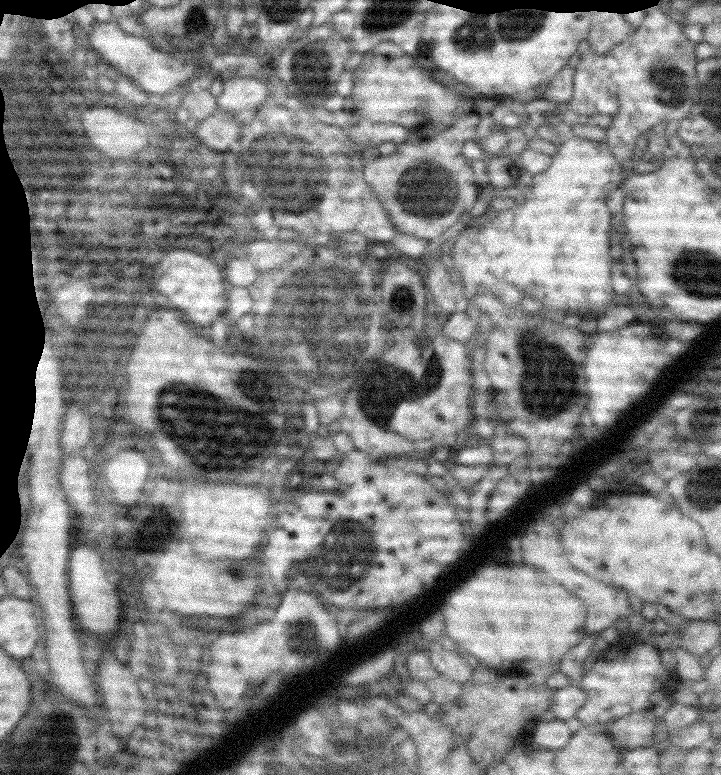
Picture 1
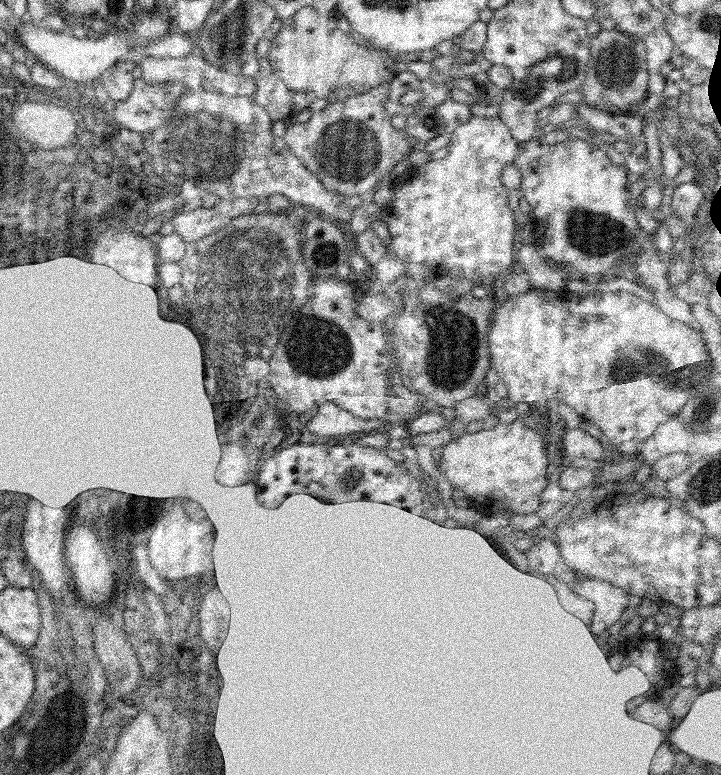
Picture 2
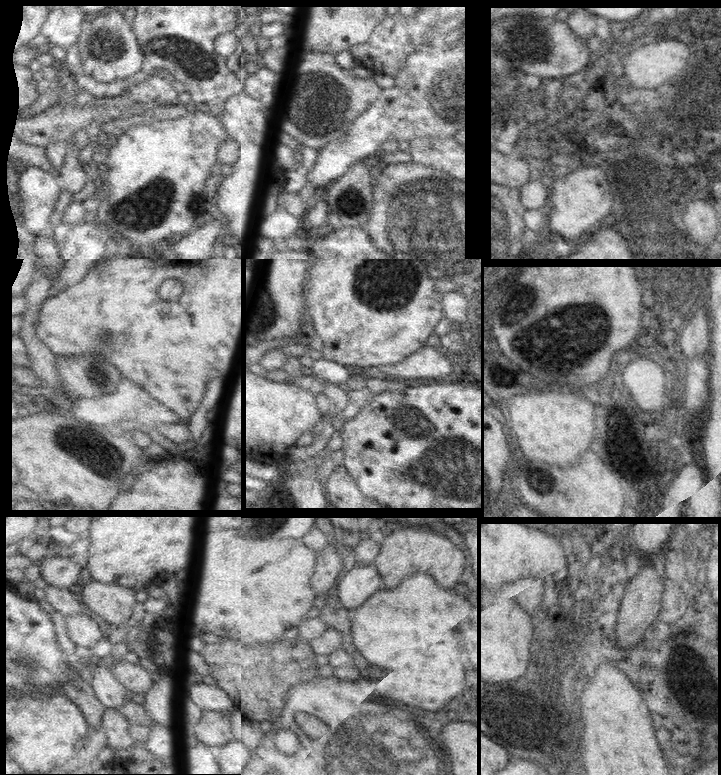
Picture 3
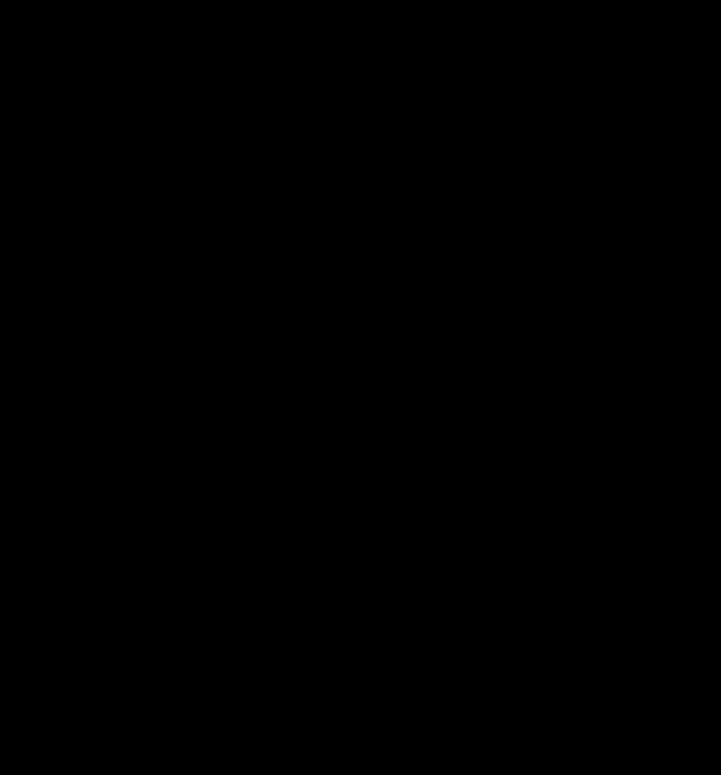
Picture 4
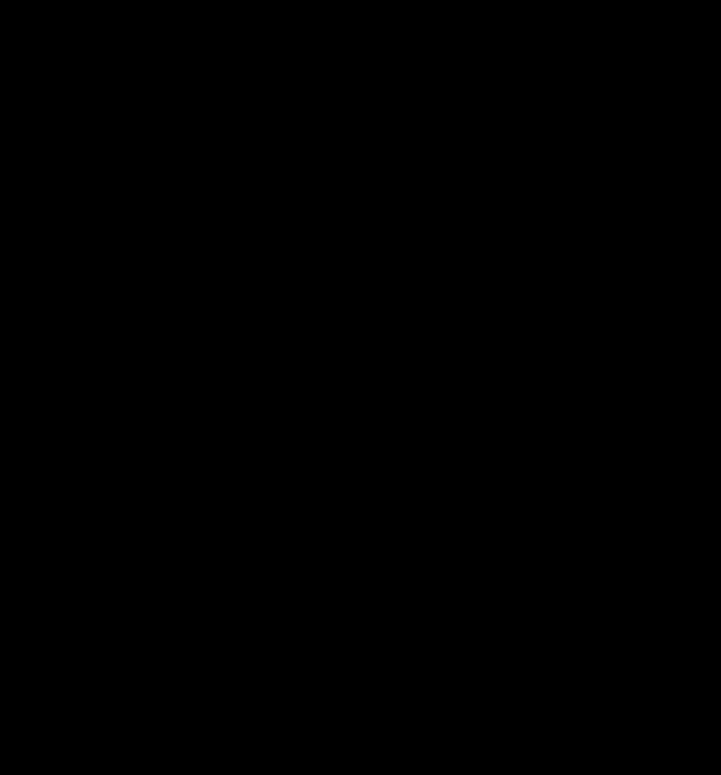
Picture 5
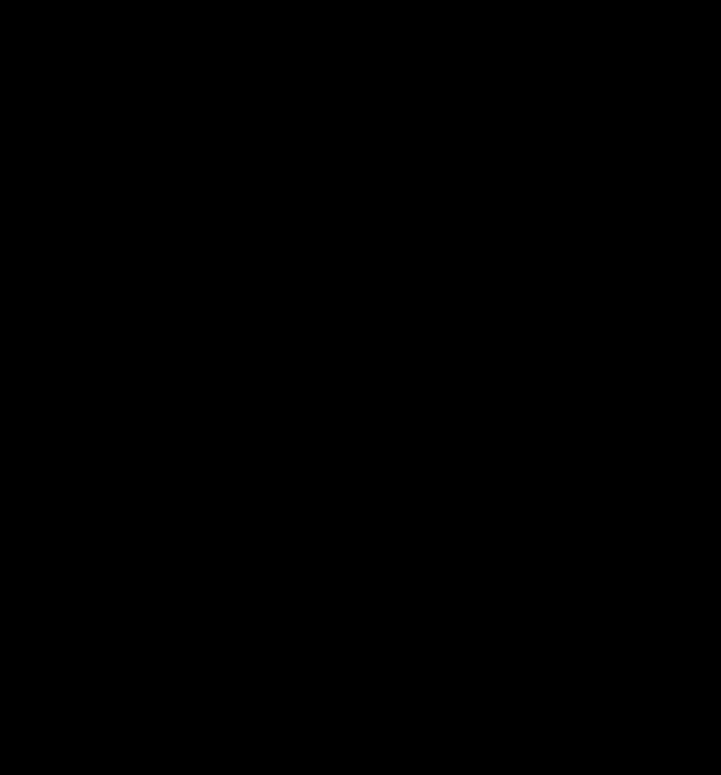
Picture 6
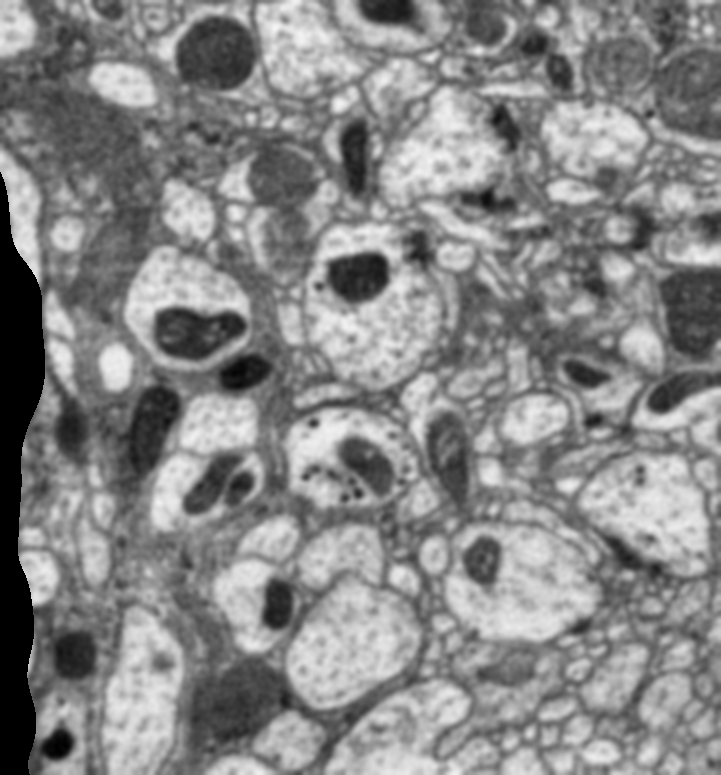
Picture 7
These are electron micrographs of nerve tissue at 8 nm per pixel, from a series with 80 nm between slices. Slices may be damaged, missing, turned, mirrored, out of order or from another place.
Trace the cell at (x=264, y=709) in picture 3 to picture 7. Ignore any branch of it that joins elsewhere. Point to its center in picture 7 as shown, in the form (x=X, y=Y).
(x=509, y=683)

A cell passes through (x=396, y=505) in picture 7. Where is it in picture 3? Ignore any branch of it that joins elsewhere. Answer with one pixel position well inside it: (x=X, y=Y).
(x=341, y=488)

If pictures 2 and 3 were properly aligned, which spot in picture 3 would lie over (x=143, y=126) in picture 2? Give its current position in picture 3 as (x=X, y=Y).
(x=557, y=70)

